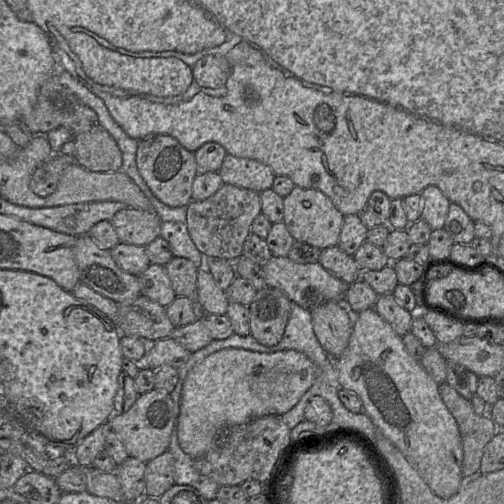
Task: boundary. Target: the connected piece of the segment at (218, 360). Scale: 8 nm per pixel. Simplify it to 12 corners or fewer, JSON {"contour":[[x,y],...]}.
{"contour":[[225,348],[190,370],[178,426],[201,458],[224,428],[285,414],[317,377],[296,350]]}

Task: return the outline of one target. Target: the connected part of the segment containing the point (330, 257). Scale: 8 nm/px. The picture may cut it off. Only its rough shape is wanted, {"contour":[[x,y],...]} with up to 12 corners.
{"contour":[[339,246],[321,250],[318,263],[346,285],[361,278],[353,256]]}

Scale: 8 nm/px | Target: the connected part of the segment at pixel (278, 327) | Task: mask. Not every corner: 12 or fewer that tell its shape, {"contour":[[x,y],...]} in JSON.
{"contour":[[265,287],[249,304],[250,334],[278,344],[292,301]]}

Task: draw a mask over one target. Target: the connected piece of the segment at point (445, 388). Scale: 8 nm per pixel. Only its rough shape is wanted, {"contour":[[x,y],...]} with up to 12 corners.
{"contour":[[446,382],[438,390],[458,424],[462,474],[479,471],[499,428]]}

